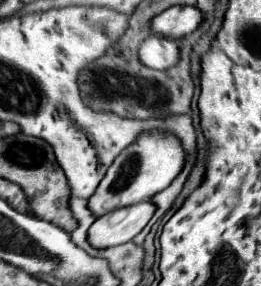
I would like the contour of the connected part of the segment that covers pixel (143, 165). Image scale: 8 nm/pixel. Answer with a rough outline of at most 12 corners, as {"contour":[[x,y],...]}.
{"contour":[[144,133],[90,197],[102,217],[148,201],[182,171],[176,137]]}

